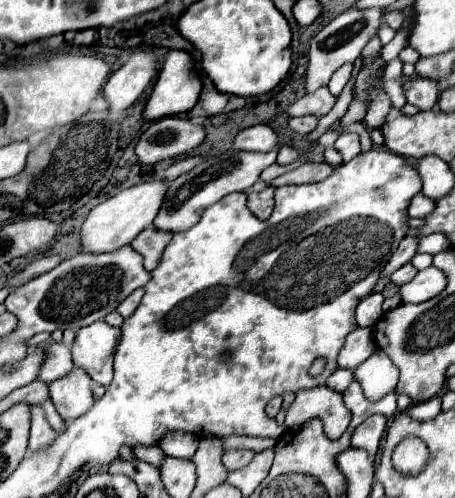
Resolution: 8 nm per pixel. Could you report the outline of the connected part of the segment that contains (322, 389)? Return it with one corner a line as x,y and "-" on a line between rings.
318,385
296,393
296,399
286,411
286,427
300,427
312,417
324,421
324,429
330,439
338,439
346,431
352,415
342,401
342,393
332,391
326,385

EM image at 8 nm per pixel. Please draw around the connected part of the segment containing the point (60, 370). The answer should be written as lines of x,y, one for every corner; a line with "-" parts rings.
50,343
46,347
46,361
42,365
38,379
50,383
50,381
56,381
56,379
68,375
72,369
74,369
74,363
72,363
70,349
62,343

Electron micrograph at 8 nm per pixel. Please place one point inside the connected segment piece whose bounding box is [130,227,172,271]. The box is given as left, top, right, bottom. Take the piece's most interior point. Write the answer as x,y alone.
151,243

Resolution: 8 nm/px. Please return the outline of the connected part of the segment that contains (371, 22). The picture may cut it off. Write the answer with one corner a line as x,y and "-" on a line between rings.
348,9
336,19
332,19
310,43
310,55
308,55
308,69
306,69
306,91
314,93
316,89
328,85
330,77
336,69
340,69
344,63
354,63
362,49
366,47
368,39
378,35
378,29
386,25
398,31
402,27
402,13
400,11
386,11
386,9
368,9
368,11
356,11

